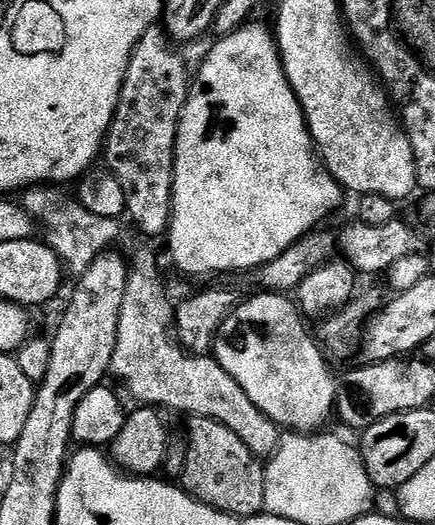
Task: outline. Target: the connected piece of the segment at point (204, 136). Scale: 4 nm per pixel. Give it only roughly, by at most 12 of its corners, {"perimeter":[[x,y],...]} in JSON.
{"perimeter":[[275,36],[204,61],[168,249],[260,268],[340,205]]}

